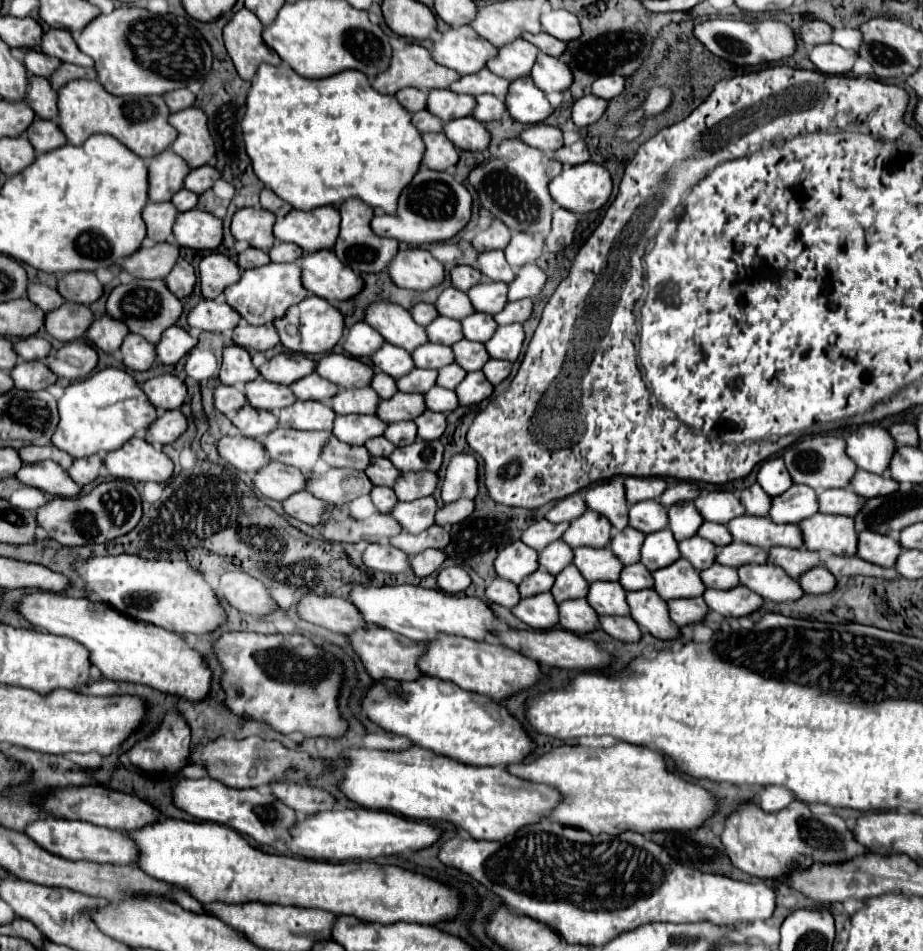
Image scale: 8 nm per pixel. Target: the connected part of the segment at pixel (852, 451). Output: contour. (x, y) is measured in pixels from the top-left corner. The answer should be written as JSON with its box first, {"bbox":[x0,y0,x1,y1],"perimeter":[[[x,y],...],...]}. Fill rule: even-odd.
{"bbox":[846,425,894,473],"perimeter":[[[862,425],[846,437],[846,455],[856,463],[858,469],[886,473],[892,453],[894,439],[884,427]]]}

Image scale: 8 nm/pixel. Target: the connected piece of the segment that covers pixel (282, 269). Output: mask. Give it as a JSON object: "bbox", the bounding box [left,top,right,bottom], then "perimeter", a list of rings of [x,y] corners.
{"bbox":[224,263,308,325],"perimeter":[[[268,263],[262,267],[242,271],[240,281],[224,289],[226,303],[240,313],[250,325],[268,325],[276,317],[282,317],[290,305],[300,303],[308,291],[300,283],[300,267],[296,263]]]}

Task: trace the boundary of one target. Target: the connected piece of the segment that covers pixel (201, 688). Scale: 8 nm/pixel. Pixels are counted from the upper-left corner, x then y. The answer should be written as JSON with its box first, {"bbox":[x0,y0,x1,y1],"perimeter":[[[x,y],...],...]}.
{"bbox":[16,591,210,701],"perimeter":[[[52,591],[26,593],[16,609],[30,625],[54,635],[70,637],[84,645],[90,653],[90,663],[98,667],[106,679],[142,683],[194,701],[204,699],[208,693],[210,669],[176,633],[130,619],[106,603],[94,603],[86,597],[68,597]]]}

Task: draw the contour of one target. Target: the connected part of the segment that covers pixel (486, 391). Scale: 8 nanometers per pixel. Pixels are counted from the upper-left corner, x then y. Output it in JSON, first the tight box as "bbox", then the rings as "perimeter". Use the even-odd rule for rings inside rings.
{"bbox":[456,371,494,405],"perimeter":[[[482,371],[468,373],[466,379],[456,387],[456,395],[462,405],[480,403],[486,397],[490,397],[492,391],[494,391],[494,387],[492,387],[492,383],[488,383],[488,379],[484,377]]]}

